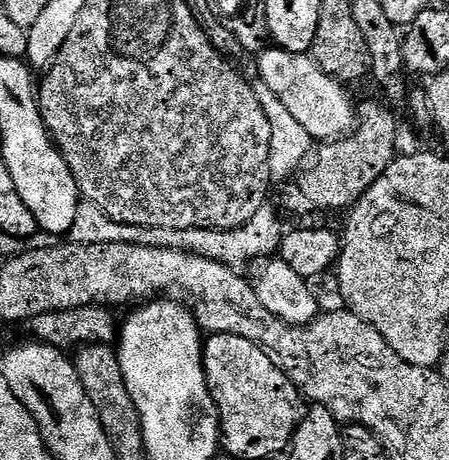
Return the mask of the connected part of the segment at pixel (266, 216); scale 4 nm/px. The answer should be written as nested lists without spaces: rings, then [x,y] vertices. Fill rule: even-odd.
[[[266,203],[245,225],[238,229],[211,228],[171,228],[139,227],[121,224],[100,211],[89,213],[74,212],[73,221],[67,234],[74,245],[94,246],[97,243],[127,243],[128,245],[159,247],[160,249],[183,250],[185,253],[199,255],[201,258],[221,261],[230,267],[241,267],[244,261],[255,263],[274,256],[281,247],[285,227],[271,203]]]

